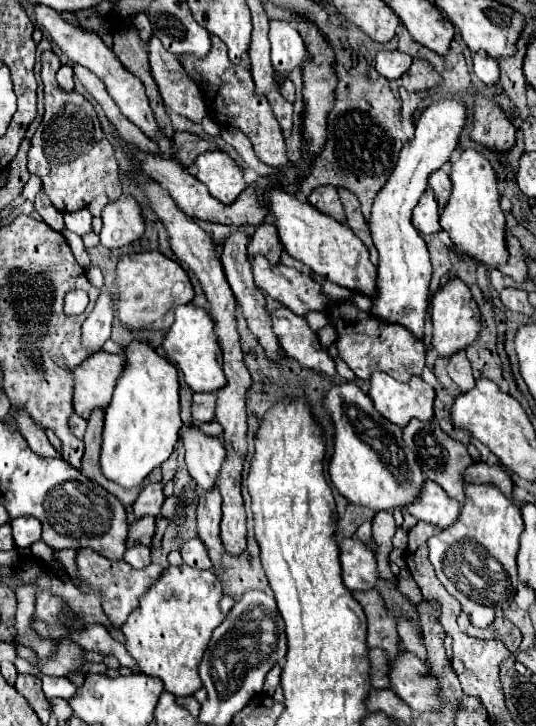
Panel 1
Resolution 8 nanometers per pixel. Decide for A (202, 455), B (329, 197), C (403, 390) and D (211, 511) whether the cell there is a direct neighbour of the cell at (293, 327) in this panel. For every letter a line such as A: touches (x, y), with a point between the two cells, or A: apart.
A: apart
B: apart
C: apart
D: apart

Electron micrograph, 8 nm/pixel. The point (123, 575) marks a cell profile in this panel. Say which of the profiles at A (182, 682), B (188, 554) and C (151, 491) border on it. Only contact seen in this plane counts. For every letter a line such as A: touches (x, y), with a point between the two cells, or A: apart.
A: touches (140, 599)
B: apart
C: apart

